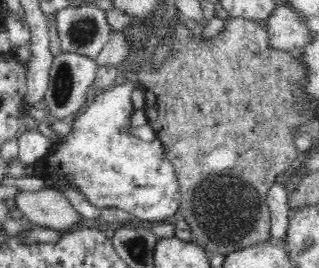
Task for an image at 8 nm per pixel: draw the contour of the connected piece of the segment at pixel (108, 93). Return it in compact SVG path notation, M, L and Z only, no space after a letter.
M116 82L115 85L102 90L90 104L84 105L69 122L72 126L71 134L61 138L49 156L39 164L47 172L55 171L61 182L75 186L92 206L96 208L120 208L141 220L154 223L163 221L168 216L178 212L180 203L180 189L178 179L174 174L174 165L169 162L164 153L165 148L160 140L146 142L130 132L120 132L120 128L130 127L130 116L135 111L132 105L132 82Z

